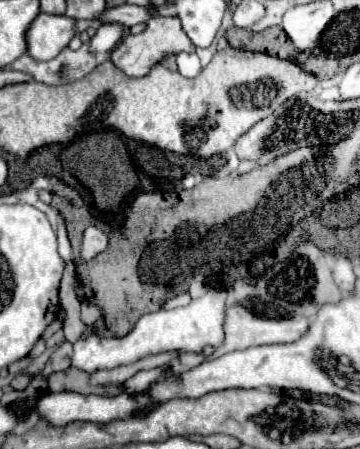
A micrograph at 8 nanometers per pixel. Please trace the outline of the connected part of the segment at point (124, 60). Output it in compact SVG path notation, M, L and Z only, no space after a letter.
M153 17L147 23L147 29L139 35L127 35L123 41L111 51L111 61L123 69L131 77L143 77L151 71L155 63L159 63L165 55L177 55L181 51L191 53L191 39L181 27L181 21L177 17Z

